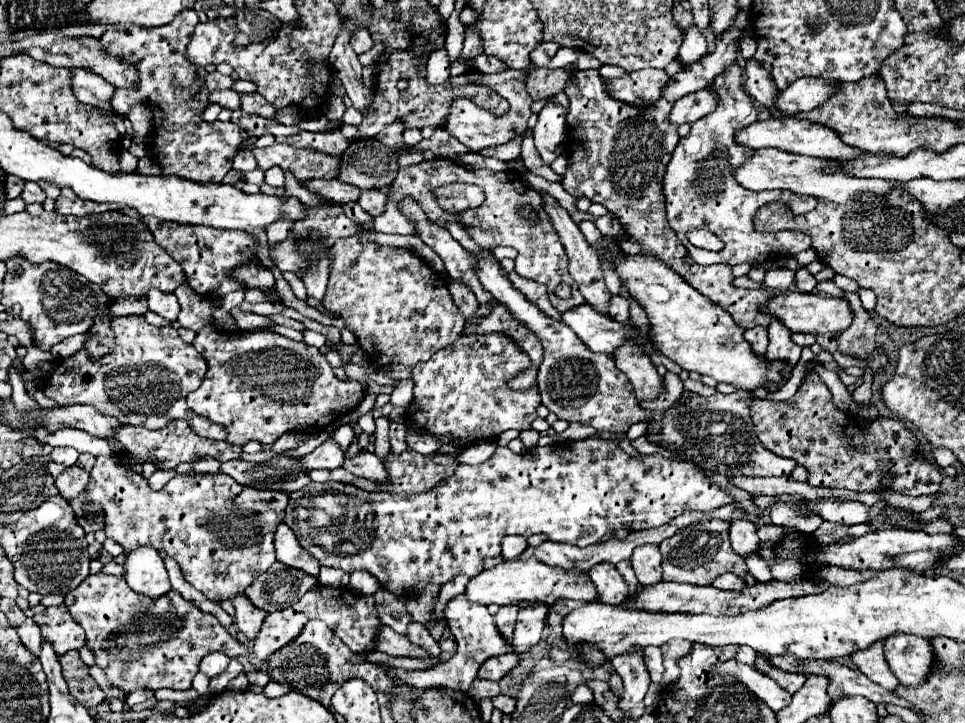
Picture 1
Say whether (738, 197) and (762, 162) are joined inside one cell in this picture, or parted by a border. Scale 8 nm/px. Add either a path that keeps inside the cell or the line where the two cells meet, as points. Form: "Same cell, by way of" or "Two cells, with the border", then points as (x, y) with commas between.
Two cells, with the border (754, 151), (751, 157), (748, 157), (737, 169), (734, 169), (734, 177), (739, 186), (753, 192), (790, 190), (795, 194), (814, 196), (818, 199)

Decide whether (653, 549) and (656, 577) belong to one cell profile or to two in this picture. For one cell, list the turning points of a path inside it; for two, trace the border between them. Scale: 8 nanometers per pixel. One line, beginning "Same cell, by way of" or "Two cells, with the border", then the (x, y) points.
Same cell, by way of (650, 562), (650, 576)

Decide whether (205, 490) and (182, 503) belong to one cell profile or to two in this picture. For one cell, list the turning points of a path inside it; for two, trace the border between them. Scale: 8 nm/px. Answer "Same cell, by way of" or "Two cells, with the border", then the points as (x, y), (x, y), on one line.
Same cell, by way of (193, 495)

